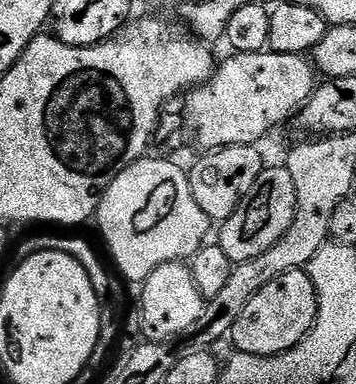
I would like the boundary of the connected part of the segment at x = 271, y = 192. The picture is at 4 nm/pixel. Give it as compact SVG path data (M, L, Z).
M268 165L257 176L257 184L249 188L249 196L241 200L237 212L229 216L227 222L222 223L223 230L217 238L217 244L229 256L232 264L248 262L261 252L269 252L289 232L289 224L293 224L293 212L297 208L297 188L293 184L293 176L289 176L286 165L279 166Z

